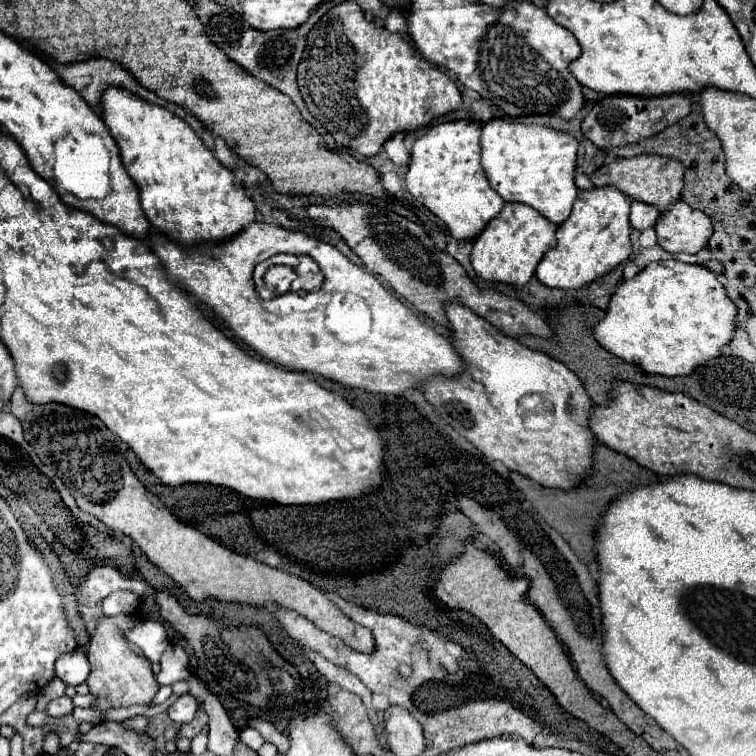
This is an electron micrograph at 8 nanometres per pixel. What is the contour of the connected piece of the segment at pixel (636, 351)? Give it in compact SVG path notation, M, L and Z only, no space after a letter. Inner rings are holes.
M676 259L654 261L644 267L632 279L624 279L614 295L610 297L610 305L606 309L606 317L596 323L594 339L612 355L640 365L648 373L676 377L690 375L690 371L708 359L720 355L720 347L728 345L732 333L736 329L736 307L728 299L724 285L718 275L704 265L682 263Z

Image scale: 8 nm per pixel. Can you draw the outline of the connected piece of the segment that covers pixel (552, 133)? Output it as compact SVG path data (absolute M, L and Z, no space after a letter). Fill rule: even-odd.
M500 117L482 123L480 147L486 177L504 201L526 203L554 225L560 225L570 215L578 193L574 185L578 141L570 133L546 125L524 125L510 117Z

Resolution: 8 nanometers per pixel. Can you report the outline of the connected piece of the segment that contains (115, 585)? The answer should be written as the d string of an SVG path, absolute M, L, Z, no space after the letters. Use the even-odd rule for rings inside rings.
M96 567L92 569L74 589L76 601L80 607L92 607L98 605L106 595L110 595L116 589L130 589L138 595L150 595L154 597L154 589L146 581L136 581L124 577L120 571L112 567Z

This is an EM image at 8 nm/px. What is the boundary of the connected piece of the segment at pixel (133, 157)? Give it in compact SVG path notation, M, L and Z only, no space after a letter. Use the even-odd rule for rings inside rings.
M108 85L102 91L100 109L106 127L110 129L114 141L120 147L122 165L138 187L142 211L156 231L190 249L198 247L200 243L224 241L254 221L256 209L252 199L246 195L242 181L234 175L234 171L226 169L218 159L214 159L212 151L202 143L202 139L184 119L164 107L138 99L136 93L126 91L118 85Z

